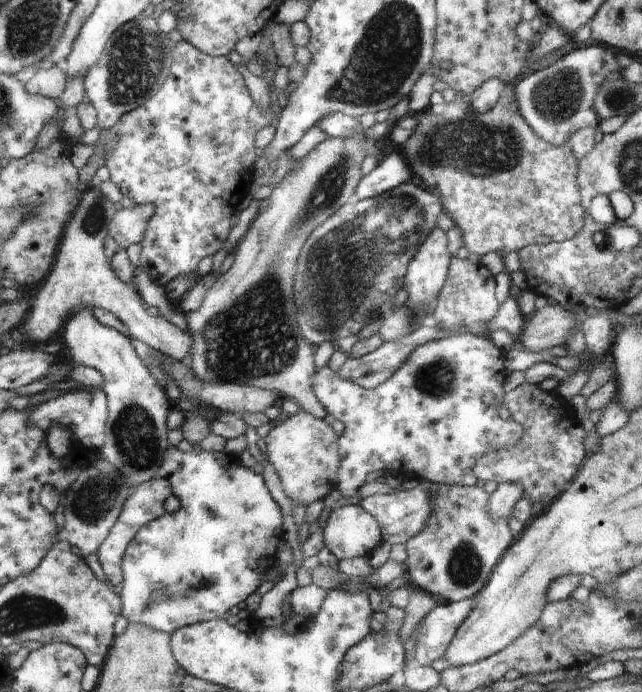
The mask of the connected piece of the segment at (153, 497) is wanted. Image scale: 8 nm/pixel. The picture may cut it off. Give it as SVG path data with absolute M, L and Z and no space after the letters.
M157 477L156 479L150 479L137 485L130 495L130 498L124 502L122 514L118 516L116 524L110 529L110 534L106 536L106 540L100 544L96 552L102 570L104 571L104 576L106 576L107 580L110 581L113 586L122 584L123 572L121 562L128 544L132 542L132 539L136 536L136 532L138 532L140 528L166 513L164 502L171 494L172 490L168 479Z

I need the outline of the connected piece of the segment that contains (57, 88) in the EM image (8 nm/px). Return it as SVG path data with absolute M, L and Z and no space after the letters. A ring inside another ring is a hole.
M57 65L44 66L35 70L34 76L25 84L26 90L34 96L60 98L66 88L67 77Z

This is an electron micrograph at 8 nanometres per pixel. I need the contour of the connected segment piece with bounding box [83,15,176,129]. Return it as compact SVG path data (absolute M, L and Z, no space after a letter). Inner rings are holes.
M139 16L123 24L104 46L94 68L83 78L85 100L96 108L98 128L112 129L114 124L134 108L146 104L166 82L170 74L172 50L176 46L166 33L158 28L151 16Z

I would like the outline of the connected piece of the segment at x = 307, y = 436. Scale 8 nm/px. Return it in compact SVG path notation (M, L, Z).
M301 408L290 418L278 421L264 437L266 459L278 473L284 494L292 500L293 507L307 507L316 500L324 499L336 487L340 468L338 437L332 425L324 419L310 416Z

